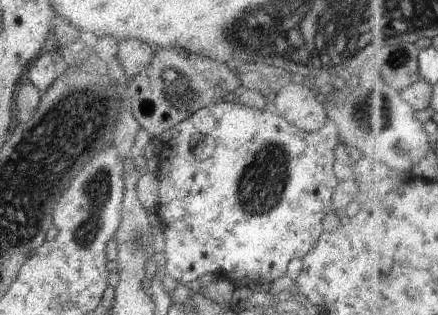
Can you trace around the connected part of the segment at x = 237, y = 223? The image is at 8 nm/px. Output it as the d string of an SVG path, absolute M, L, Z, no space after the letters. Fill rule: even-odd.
M236 100L209 104L204 108L198 109L192 116L174 125L171 128L171 139L167 143L162 143L163 149L159 153L158 170L155 172L159 182L158 200L155 209L163 223L161 268L181 284L185 284L187 281L195 281L203 277L203 275L207 275L207 273L215 277L225 277L237 285L241 281L245 281L243 277L251 277L253 281L255 279L265 279L265 281L272 282L274 279L279 279L279 277L288 274L289 264L293 259L297 258L300 262L317 245L318 239L324 232L322 226L323 217L331 212L331 209L341 213L339 209L345 207L345 215L347 215L351 207L355 207L357 203L365 198L365 191L361 190L361 193L357 193L361 189L357 184L351 180L339 183L339 180L335 177L333 169L335 161L334 149L339 139L336 123L333 123L331 120L328 120L319 131L306 132L295 129L286 119L279 116L272 107L265 110L249 109L249 107L241 105Z

